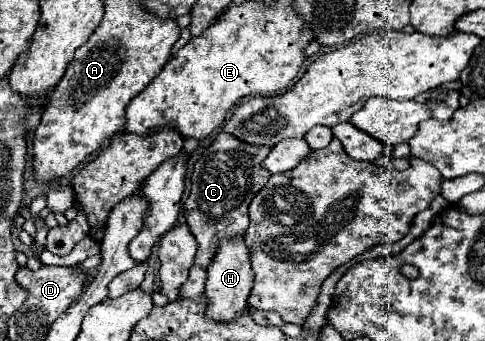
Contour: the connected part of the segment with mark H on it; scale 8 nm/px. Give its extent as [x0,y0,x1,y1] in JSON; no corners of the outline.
[205,240,253,322]

